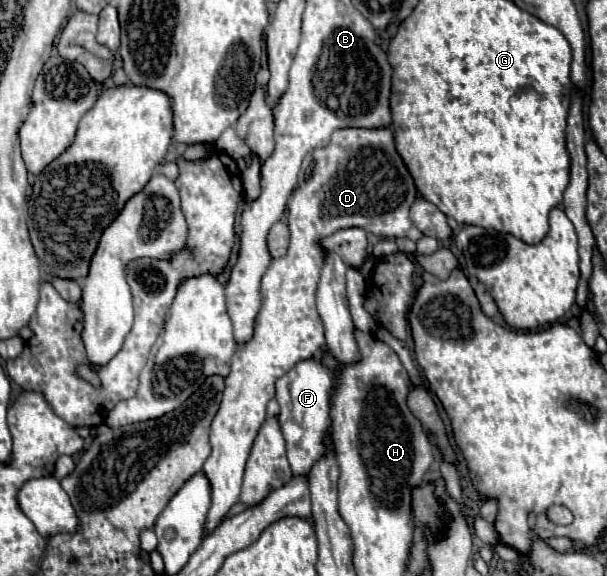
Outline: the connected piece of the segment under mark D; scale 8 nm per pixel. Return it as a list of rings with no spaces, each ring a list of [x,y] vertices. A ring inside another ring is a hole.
[[[346,127],[332,133],[330,143],[322,151],[314,151],[314,165],[306,179],[298,185],[298,189],[292,193],[288,201],[288,227],[290,227],[290,247],[288,253],[280,259],[274,259],[262,279],[262,309],[256,317],[256,327],[252,339],[238,347],[232,359],[230,375],[226,377],[226,389],[220,403],[220,409],[212,421],[210,431],[210,445],[212,455],[204,463],[204,475],[210,481],[212,489],[212,503],[206,515],[204,529],[206,533],[212,533],[222,519],[228,515],[232,505],[240,501],[240,485],[244,475],[244,465],[250,453],[250,447],[254,443],[254,437],[260,429],[260,425],[266,419],[266,405],[276,393],[276,381],[290,369],[294,363],[312,357],[318,353],[318,349],[324,345],[324,327],[322,319],[316,309],[316,289],[320,281],[320,271],[324,265],[324,249],[320,241],[324,237],[334,235],[338,229],[344,227],[362,227],[364,231],[382,237],[382,239],[396,239],[396,237],[408,237],[412,241],[418,241],[422,237],[420,229],[410,219],[410,207],[414,205],[418,197],[416,185],[398,155],[394,147],[394,135],[392,129],[380,127],[380,129],[356,129]]]

